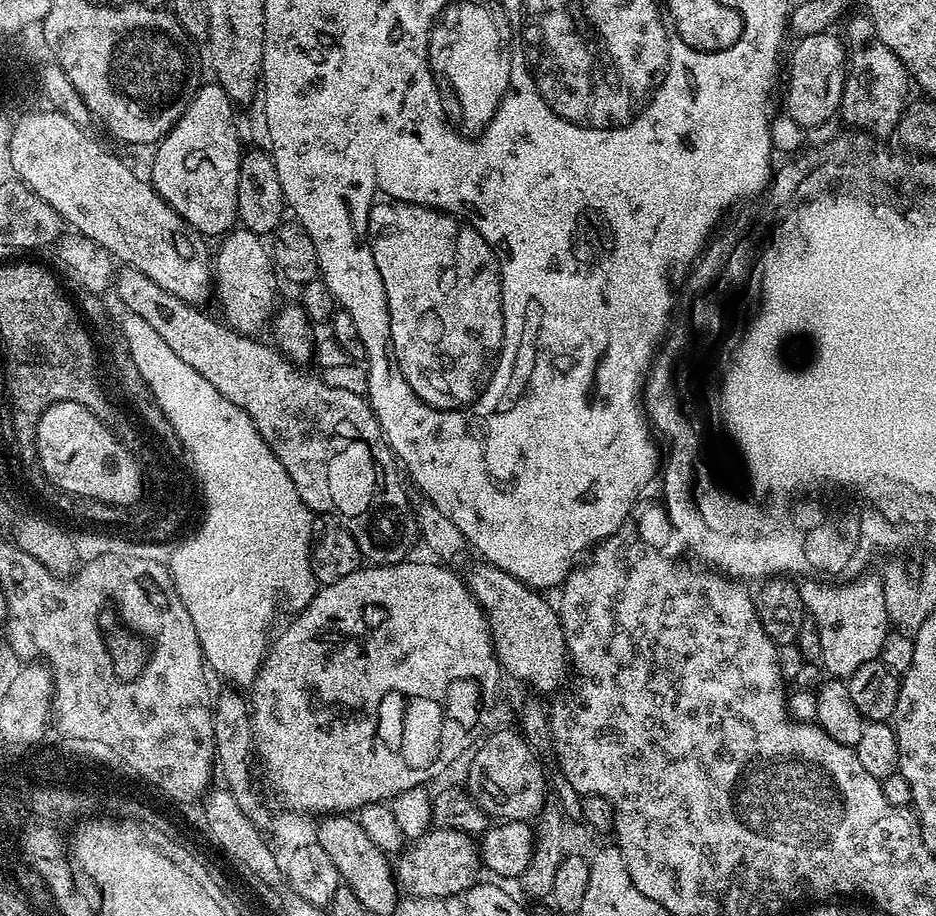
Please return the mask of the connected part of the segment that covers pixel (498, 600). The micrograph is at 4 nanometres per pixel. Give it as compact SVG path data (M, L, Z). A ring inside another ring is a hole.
M476 562L466 575L466 583L488 619L496 657L502 662L505 673L511 679L513 676L529 684L536 692L555 693L555 688L570 676L568 647L560 625L559 611L553 605L551 608L540 597L543 595L539 591L529 588L493 564Z

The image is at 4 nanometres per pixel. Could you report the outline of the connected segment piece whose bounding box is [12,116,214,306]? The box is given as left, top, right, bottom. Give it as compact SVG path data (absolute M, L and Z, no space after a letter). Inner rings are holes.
M28 116L20 128L16 128L13 139L12 160L20 168L22 178L28 180L28 186L36 188L38 198L42 198L60 215L65 225L92 239L102 246L121 265L138 270L158 282L162 290L170 290L187 304L204 306L214 292L214 268L210 263L209 241L194 231L187 222L164 201L147 179L135 176L126 165L115 156L115 151L100 152L92 137L84 140L81 132L76 132L70 118L60 120L61 116Z

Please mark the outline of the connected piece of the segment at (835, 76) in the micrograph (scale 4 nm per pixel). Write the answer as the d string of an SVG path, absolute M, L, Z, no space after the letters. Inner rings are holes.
M831 31L813 36L802 36L795 41L796 49L792 52L792 65L788 68L788 106L786 112L801 128L811 130L819 124L835 117L840 110L840 99L844 93L844 78L848 71L848 50L845 41L839 35L832 36Z

